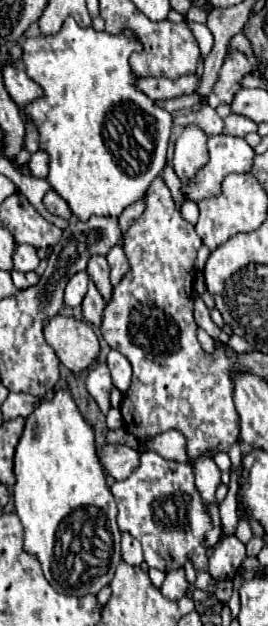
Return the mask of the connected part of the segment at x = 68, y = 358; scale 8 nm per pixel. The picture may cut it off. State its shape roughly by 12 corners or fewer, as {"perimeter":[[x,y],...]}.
{"perimeter":[[56,315],[44,337],[72,373],[98,359],[86,321]]}

